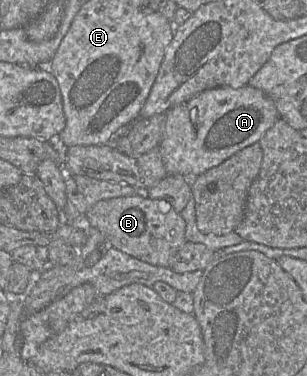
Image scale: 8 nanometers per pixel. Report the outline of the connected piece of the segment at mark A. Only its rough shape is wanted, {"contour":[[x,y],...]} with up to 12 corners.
{"contour":[[217,87],[166,112],[168,176],[193,179],[280,118],[261,90]]}

